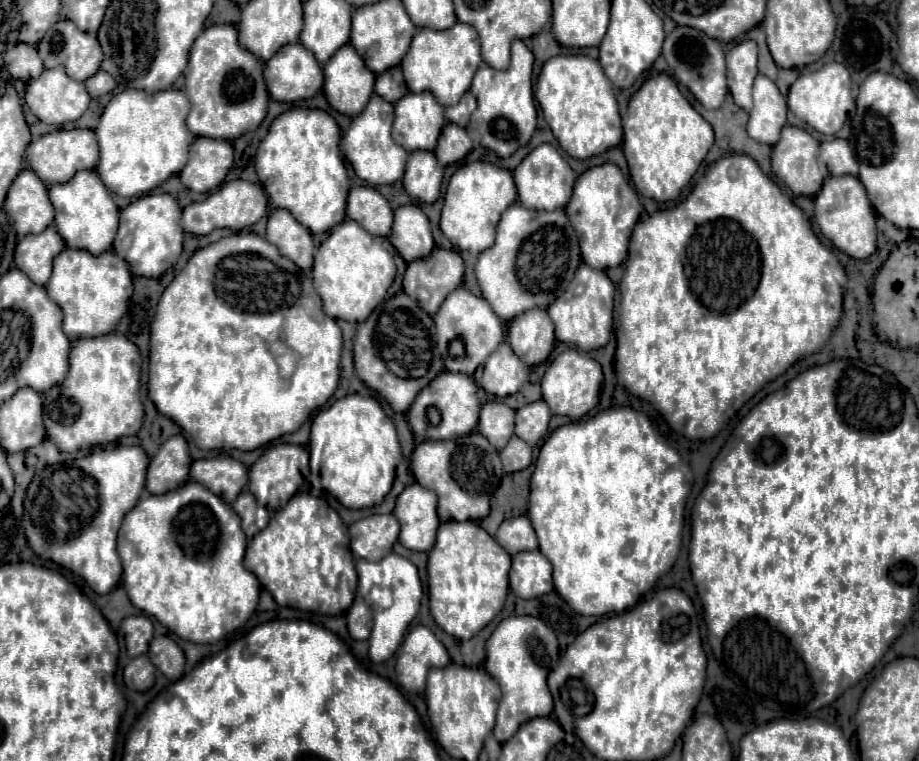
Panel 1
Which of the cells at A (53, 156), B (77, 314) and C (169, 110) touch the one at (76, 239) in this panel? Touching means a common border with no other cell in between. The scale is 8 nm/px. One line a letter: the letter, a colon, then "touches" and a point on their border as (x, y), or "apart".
A: touches (72, 177)
B: touches (88, 250)
C: touches (103, 184)

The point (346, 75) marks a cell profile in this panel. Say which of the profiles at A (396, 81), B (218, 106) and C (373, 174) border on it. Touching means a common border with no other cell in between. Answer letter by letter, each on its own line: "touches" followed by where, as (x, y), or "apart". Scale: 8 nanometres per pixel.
A: touches (374, 84)
B: apart
C: touches (364, 107)

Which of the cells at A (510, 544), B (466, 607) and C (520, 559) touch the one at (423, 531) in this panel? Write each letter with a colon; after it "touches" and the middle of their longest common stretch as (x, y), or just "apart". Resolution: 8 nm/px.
A: apart
B: touches (435, 537)
C: apart

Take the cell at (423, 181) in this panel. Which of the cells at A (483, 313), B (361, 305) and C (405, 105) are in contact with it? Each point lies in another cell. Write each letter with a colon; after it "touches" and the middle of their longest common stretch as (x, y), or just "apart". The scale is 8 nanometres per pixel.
A: apart
B: apart
C: touches (422, 149)

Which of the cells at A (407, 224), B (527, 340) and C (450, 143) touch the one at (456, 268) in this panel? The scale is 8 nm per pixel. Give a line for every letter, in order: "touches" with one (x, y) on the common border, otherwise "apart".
A: touches (423, 257)
B: apart
C: apart

